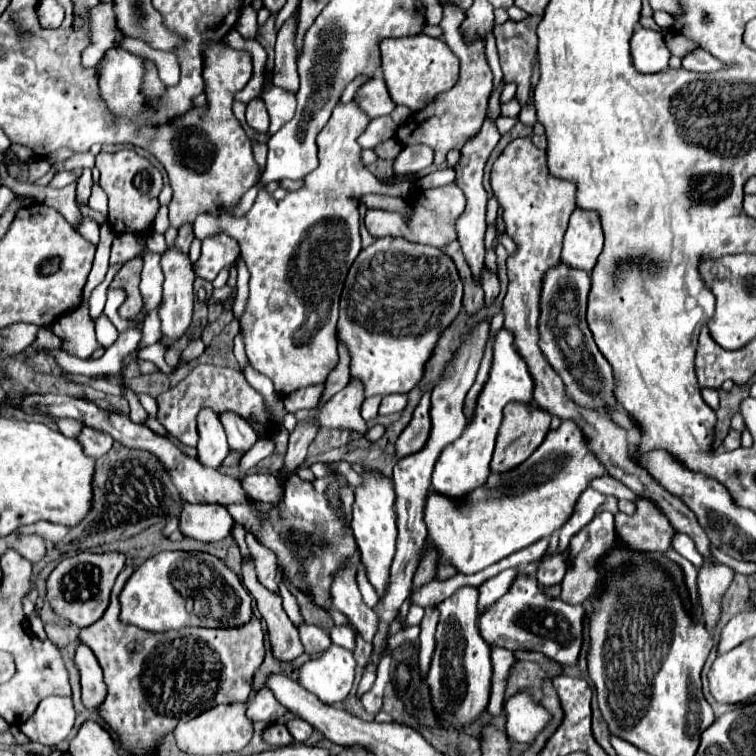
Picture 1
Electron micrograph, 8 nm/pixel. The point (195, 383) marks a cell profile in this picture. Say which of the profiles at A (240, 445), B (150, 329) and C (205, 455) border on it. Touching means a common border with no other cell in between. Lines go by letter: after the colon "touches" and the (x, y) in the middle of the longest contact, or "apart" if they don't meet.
A: touches (244, 420)
B: apart
C: touches (196, 421)

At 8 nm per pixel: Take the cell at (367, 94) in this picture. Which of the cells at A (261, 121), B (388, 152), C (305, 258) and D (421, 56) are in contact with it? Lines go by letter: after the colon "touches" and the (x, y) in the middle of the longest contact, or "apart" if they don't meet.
A: apart
B: apart
C: touches (362, 109)
D: touches (387, 89)

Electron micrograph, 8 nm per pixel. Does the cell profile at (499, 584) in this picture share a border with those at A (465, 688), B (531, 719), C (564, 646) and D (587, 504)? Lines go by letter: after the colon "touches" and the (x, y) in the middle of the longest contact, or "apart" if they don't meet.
A: touches (477, 601)
B: apart
C: touches (502, 595)
D: apart

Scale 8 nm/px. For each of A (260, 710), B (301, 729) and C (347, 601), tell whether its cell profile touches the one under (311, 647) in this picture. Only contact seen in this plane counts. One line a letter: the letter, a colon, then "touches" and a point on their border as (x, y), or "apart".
A: apart
B: apart
C: apart

